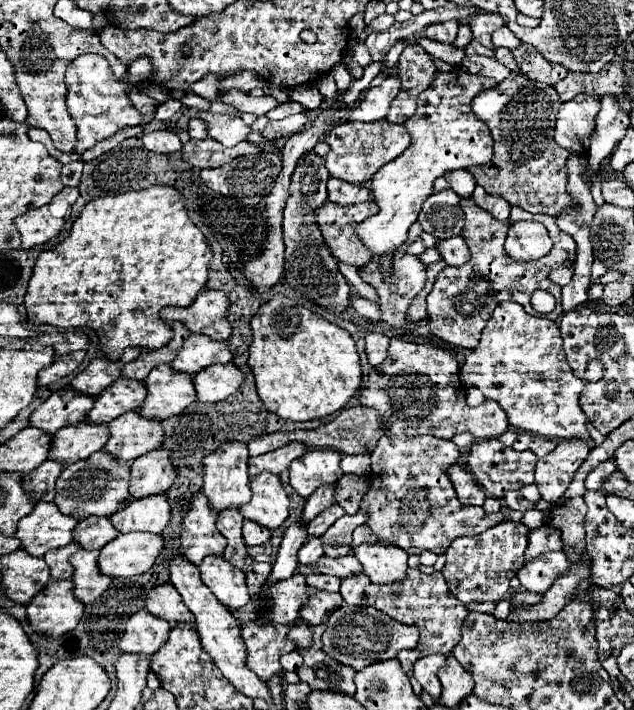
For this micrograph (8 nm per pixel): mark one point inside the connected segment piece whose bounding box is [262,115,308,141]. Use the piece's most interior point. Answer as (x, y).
(290, 125)

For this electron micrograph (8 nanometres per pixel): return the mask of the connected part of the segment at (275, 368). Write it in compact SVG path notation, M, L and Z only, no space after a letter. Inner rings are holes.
M278 295L270 299L258 317L252 317L252 345L248 351L248 365L256 379L258 395L264 403L264 407L290 421L310 421L310 419L324 419L328 415L334 415L336 411L344 409L346 403L358 393L362 385L362 369L360 369L360 357L356 351L356 345L350 337L350 333L310 309L302 305L290 305L286 297Z

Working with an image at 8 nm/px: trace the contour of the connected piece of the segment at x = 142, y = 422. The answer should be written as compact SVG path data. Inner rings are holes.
M136 409L110 421L110 439L104 447L118 461L132 461L148 451L154 451L164 441L162 423L142 417Z

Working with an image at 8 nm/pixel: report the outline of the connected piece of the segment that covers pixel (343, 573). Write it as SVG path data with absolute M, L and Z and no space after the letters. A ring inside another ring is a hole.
M322 555L314 565L310 565L310 567L308 565L300 565L298 567L298 573L302 573L302 575L328 573L328 575L336 575L340 579L356 575L360 571L362 571L362 565L354 555L344 555L344 557L336 557L336 559L330 559L326 555Z

